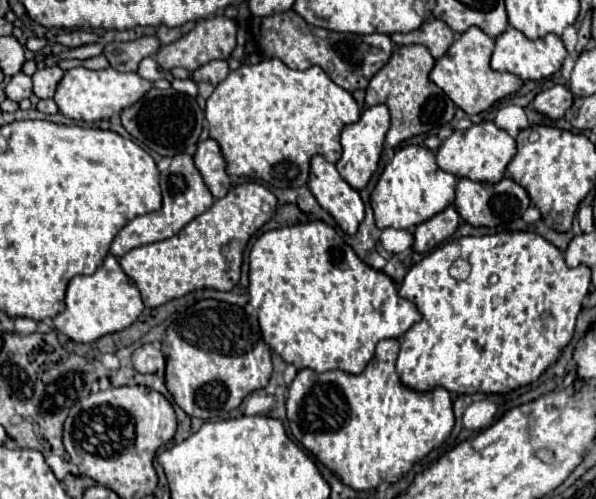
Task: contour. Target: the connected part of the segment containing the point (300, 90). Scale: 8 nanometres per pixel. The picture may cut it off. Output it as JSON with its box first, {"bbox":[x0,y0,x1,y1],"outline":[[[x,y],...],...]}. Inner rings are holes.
{"bbox":[206,59,360,187],"outline":[[[264,59],[258,65],[242,65],[216,85],[206,101],[206,121],[210,137],[220,145],[226,161],[226,173],[238,177],[252,177],[270,183],[272,187],[302,187],[308,183],[308,167],[312,155],[322,155],[336,163],[342,155],[340,131],[344,125],[356,123],[360,109],[354,97],[338,87],[320,67],[306,71],[290,69],[280,59]]]}

